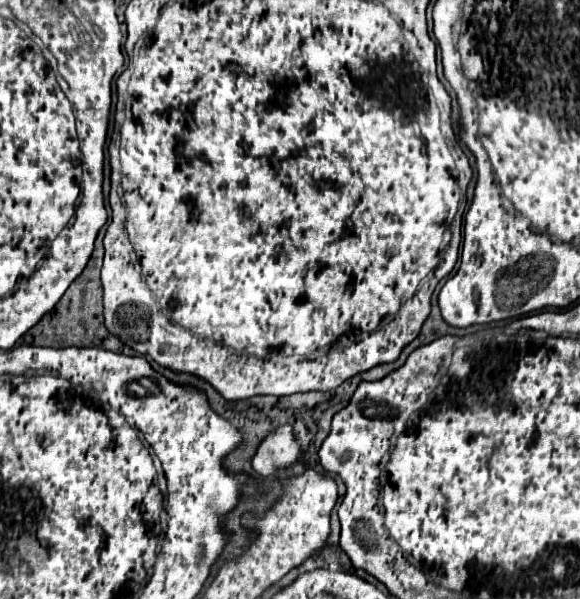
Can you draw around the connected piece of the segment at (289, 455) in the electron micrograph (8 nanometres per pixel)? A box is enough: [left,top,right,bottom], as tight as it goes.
[252,424,302,476]

